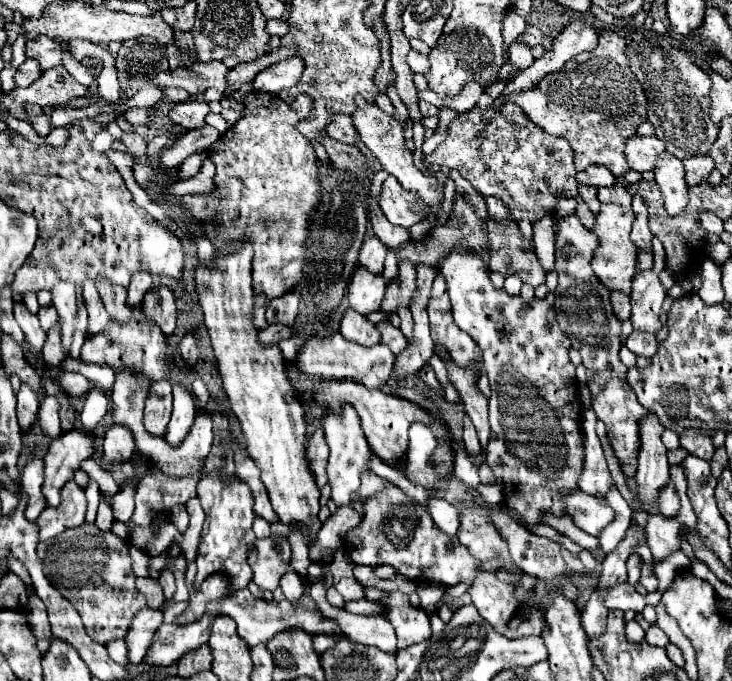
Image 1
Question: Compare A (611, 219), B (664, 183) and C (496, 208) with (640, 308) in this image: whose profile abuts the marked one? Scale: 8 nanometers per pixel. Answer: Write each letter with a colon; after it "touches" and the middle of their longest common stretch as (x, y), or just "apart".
A: touches (631, 283)
B: apart
C: apart

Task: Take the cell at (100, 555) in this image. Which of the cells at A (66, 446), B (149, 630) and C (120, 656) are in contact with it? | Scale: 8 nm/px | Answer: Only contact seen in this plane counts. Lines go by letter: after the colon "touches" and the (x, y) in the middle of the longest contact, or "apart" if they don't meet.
A: apart
B: touches (133, 619)
C: touches (114, 639)

